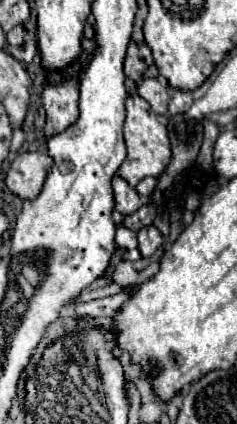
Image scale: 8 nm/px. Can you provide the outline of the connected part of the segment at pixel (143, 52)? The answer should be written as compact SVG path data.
M134 40L128 44L128 54L124 60L124 74L136 82L136 86L142 82L144 72L154 64L152 60L152 52L146 46L146 42L136 44Z

